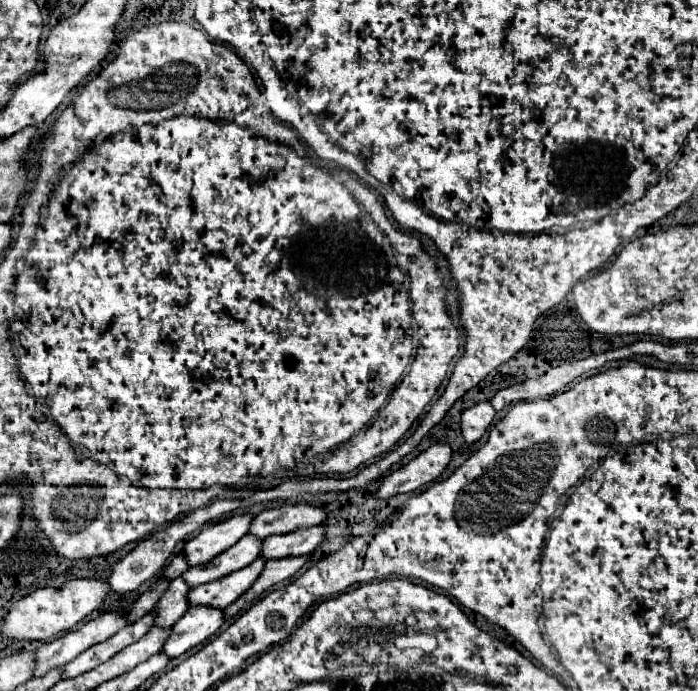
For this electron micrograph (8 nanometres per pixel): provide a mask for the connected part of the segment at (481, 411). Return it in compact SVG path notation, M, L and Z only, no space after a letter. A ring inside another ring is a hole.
M484 401L484 403L478 403L478 405L470 407L470 409L466 409L462 413L462 421L460 421L464 441L466 443L478 441L486 433L486 429L490 427L494 415L496 415L496 411L492 409L490 401Z

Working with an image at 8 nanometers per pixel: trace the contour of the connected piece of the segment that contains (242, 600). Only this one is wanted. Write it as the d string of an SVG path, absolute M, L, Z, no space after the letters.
M294 557L294 559L284 559L284 561L266 561L264 563L264 569L260 573L260 577L254 581L254 585L244 593L240 595L232 605L228 605L224 609L224 617L230 619L238 613L242 613L244 609L248 609L262 593L266 593L270 587L274 587L276 583L284 581L284 579L290 579L294 577L306 563L310 561L310 557Z

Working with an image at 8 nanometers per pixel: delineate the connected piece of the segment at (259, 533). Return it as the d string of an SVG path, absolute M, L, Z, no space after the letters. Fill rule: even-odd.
M282 503L276 509L262 511L252 519L248 533L264 541L270 535L286 535L298 529L308 529L320 525L326 517L326 511L320 507L312 507L308 503Z

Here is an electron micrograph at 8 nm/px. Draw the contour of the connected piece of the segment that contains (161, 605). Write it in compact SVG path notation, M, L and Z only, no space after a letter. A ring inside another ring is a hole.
M180 577L170 581L170 587L162 595L162 599L156 603L156 607L152 609L156 613L154 617L156 627L168 629L178 621L178 617L182 617L182 613L186 613L186 609L190 607L186 605L186 593L188 593L186 583Z

